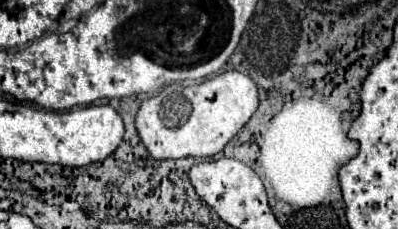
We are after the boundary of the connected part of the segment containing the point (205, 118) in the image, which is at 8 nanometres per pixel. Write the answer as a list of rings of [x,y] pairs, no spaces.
[[[225,71],[199,85],[169,85],[159,95],[145,99],[137,111],[135,127],[153,159],[207,159],[223,151],[227,141],[235,137],[255,113],[257,105],[255,81],[245,73]]]

